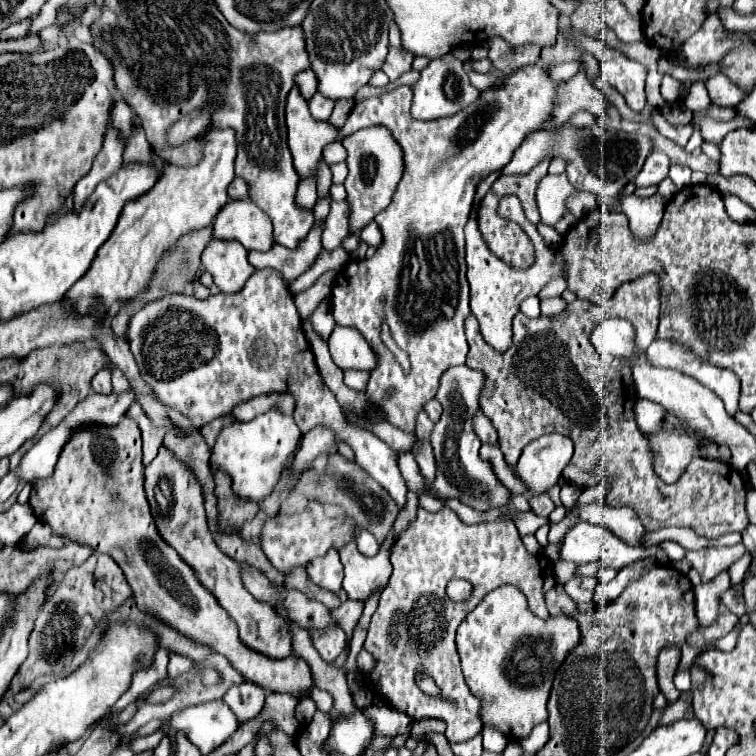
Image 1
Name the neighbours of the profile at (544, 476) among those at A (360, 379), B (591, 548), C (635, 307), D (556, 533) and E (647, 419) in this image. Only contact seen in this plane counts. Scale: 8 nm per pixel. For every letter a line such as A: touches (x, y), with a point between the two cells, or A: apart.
A: apart
B: apart
C: touches (547, 434)
D: apart
E: apart

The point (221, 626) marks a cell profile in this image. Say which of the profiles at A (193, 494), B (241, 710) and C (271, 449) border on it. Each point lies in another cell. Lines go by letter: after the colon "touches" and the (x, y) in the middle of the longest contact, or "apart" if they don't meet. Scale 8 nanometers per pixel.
A: touches (201, 581)
B: touches (256, 684)
C: apart

